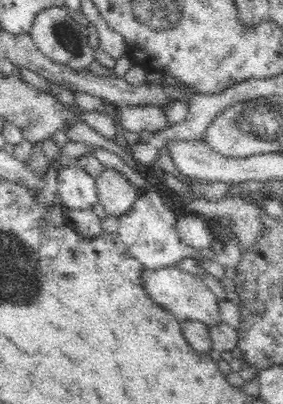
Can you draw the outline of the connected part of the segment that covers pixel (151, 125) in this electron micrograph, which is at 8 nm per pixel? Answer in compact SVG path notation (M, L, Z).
M126 106L117 107L117 118L123 131L128 132L158 132L166 126L167 120L164 111L158 106Z

